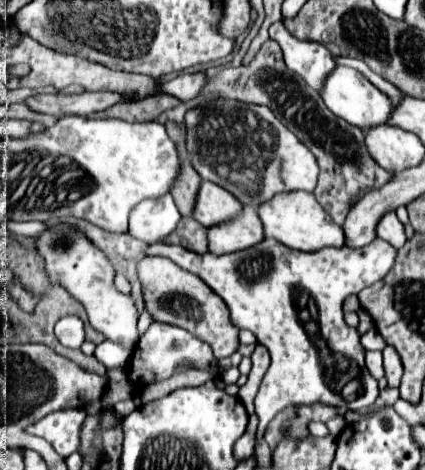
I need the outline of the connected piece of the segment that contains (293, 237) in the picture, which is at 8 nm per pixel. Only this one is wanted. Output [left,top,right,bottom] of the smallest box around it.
[259,193,345,251]

